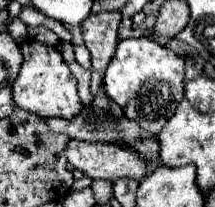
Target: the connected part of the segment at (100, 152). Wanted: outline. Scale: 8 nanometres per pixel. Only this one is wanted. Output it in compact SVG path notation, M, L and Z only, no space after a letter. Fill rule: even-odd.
M70 140L66 144L66 158L86 176L110 182L118 178L142 180L148 172L148 166L136 154L108 142L90 144L82 140Z

